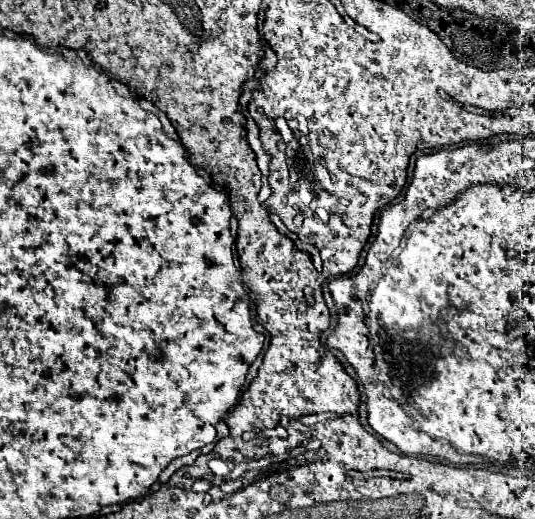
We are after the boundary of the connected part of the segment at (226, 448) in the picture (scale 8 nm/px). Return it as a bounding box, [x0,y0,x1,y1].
[213,441,237,461]

